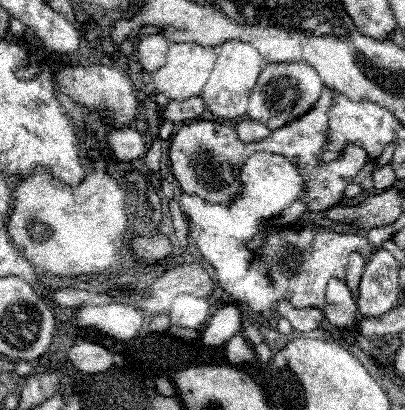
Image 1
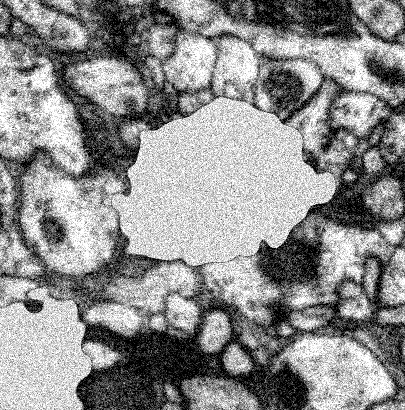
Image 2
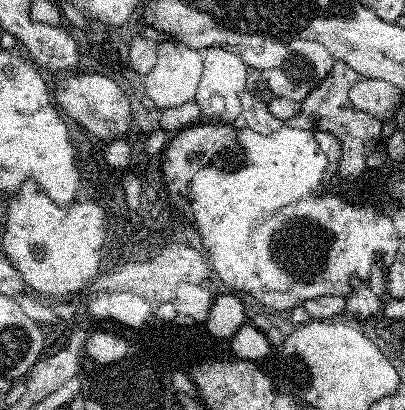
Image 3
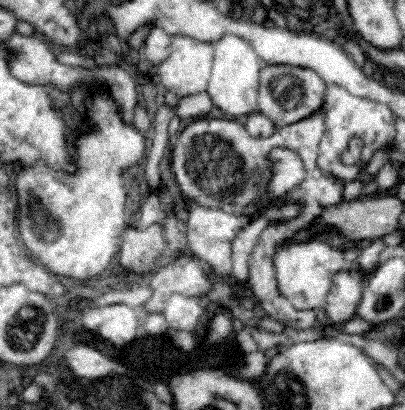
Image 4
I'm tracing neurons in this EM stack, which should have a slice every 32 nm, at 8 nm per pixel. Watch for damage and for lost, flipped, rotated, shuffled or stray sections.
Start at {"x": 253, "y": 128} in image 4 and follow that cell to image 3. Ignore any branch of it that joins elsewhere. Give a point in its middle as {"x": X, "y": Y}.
{"x": 282, "y": 108}

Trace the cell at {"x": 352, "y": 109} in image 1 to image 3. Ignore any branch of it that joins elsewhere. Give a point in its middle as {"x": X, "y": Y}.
{"x": 377, "y": 98}

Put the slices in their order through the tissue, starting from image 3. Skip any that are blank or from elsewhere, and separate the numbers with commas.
3, 2, 1, 4

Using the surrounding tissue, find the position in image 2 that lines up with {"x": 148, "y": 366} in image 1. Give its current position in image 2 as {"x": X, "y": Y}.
{"x": 153, "y": 368}

